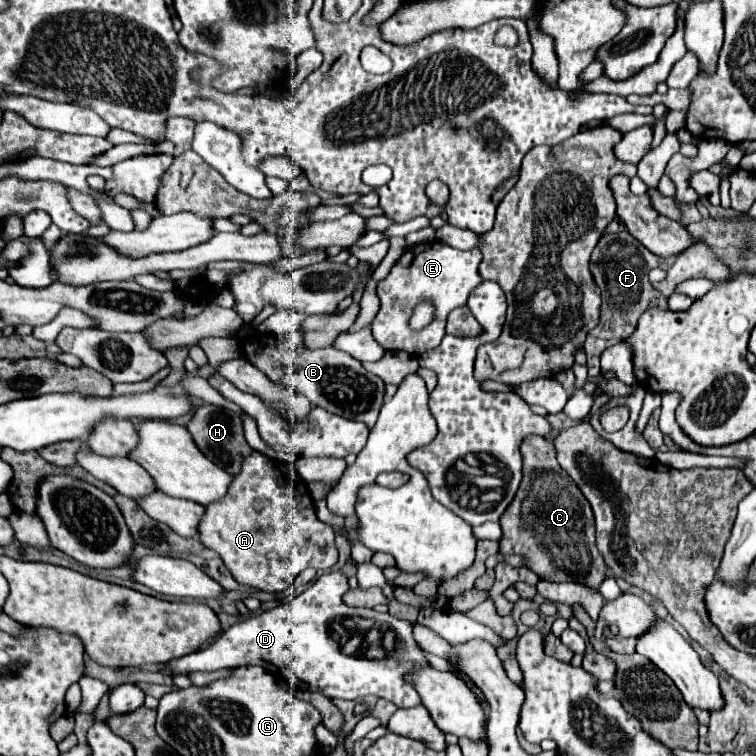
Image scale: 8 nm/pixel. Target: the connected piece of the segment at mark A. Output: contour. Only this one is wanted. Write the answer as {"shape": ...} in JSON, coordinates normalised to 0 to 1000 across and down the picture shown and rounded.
{"shape":[[[336,597],[323,607],[320,626],[310,631],[302,655],[294,663],[286,663],[272,671],[272,681],[262,700],[265,700],[265,716],[294,737],[296,747],[317,774],[328,774],[354,784],[376,782],[378,776],[386,774],[392,761],[407,750],[437,753],[447,742],[442,702],[437,700],[437,694],[429,694],[418,684],[410,649],[392,626],[389,615],[357,607],[341,597]]]}

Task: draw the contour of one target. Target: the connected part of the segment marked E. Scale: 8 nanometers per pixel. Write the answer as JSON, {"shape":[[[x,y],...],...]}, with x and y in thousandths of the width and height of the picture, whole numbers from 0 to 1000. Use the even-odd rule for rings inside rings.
{"shape":[[[582,319],[540,327],[519,353],[516,364],[500,374],[500,393],[505,403],[503,403],[503,414],[495,419],[492,427],[495,448],[508,462],[521,462],[521,464],[532,462],[542,470],[556,470],[561,464],[579,459],[590,443],[593,414],[601,411],[603,406],[616,403],[622,388],[640,372],[632,361],[635,345],[638,345],[638,335],[632,329],[608,332]],[[558,396],[569,396],[574,401],[577,419],[563,435],[548,440],[540,435],[540,419],[545,414],[545,406]]]}

